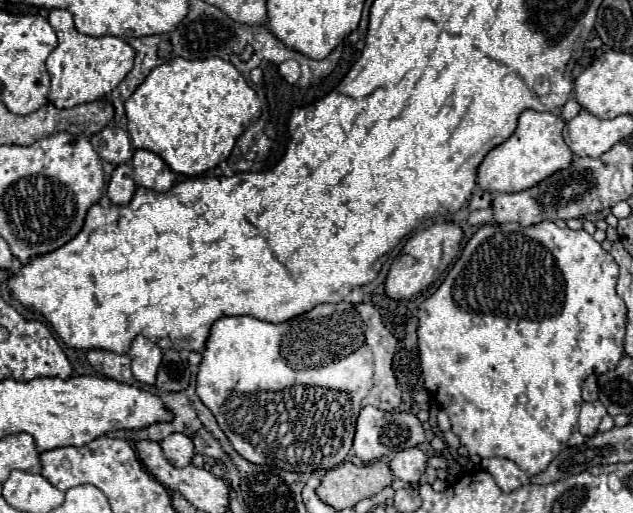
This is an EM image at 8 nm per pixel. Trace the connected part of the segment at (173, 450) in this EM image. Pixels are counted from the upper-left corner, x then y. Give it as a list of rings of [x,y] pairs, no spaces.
[[[173,433],[173,435],[165,437],[159,445],[163,449],[165,459],[173,467],[187,467],[191,463],[193,453],[195,453],[191,439],[187,435],[183,435],[183,433]]]

